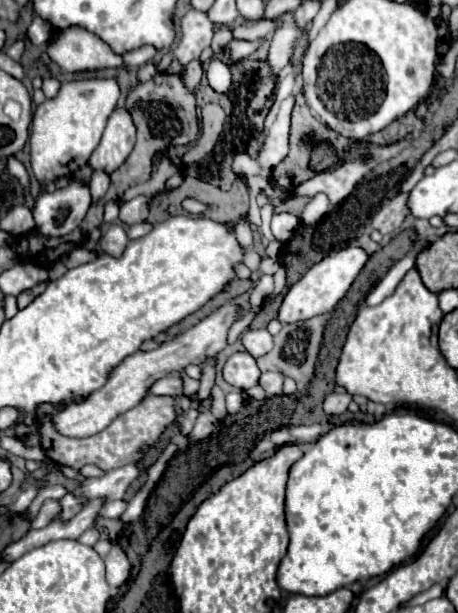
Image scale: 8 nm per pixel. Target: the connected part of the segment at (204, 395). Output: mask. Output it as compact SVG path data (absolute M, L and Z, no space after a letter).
M206 361L202 365L202 371L204 373L202 373L202 379L200 379L200 391L198 391L198 397L192 401L192 409L198 409L200 403L210 397L210 391L214 387L214 361Z

